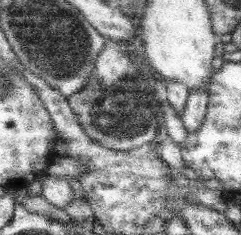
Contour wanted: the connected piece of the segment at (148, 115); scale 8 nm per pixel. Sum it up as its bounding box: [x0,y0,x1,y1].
[67,39,164,153]

